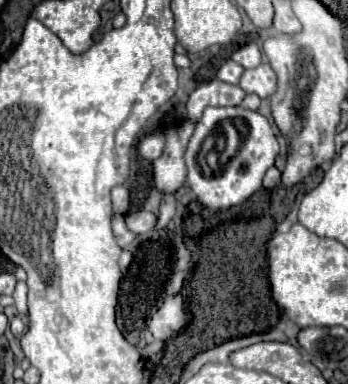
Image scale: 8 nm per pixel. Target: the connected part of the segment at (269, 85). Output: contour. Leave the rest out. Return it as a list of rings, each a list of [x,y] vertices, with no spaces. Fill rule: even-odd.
[[[262,62],[256,68],[244,70],[242,78],[240,78],[240,88],[244,92],[254,92],[260,98],[268,98],[276,92],[276,74],[272,70],[272,66],[268,62]]]

